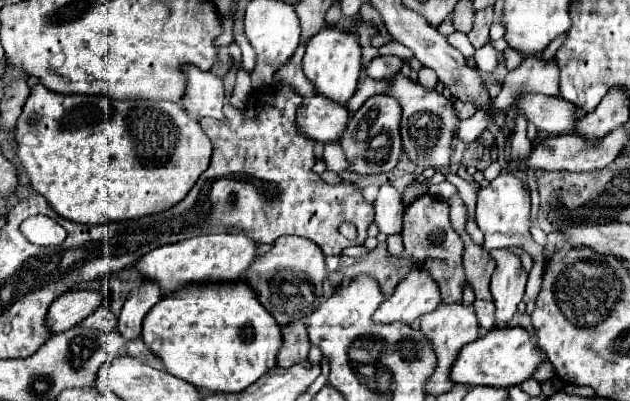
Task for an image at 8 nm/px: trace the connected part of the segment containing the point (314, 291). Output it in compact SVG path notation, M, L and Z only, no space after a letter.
M280 236L272 250L258 256L252 266L244 272L242 280L252 286L258 296L258 302L274 316L280 326L286 326L294 320L304 320L308 312L314 312L324 302L322 282L326 278L324 254L312 240L300 236Z

